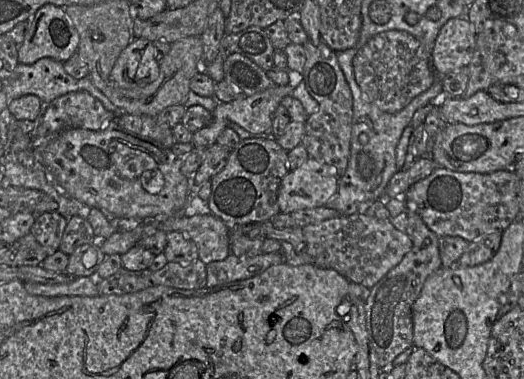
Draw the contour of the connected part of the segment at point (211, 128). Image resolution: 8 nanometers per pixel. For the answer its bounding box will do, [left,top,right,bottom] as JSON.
[192,84,293,148]

